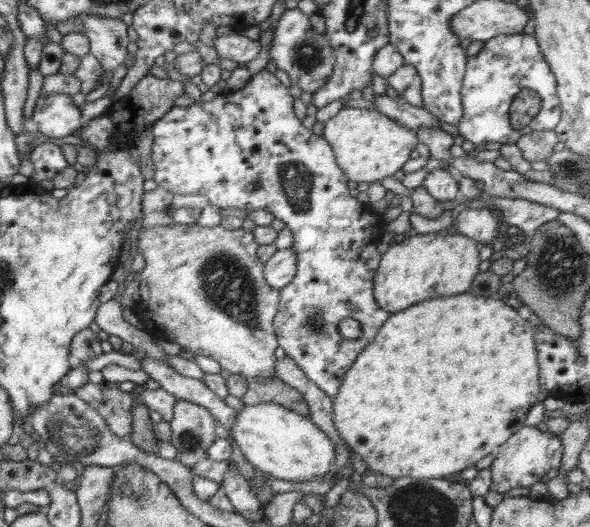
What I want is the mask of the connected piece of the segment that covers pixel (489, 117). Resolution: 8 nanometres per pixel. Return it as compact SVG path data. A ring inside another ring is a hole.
M500 34L485 41L476 55L467 57L461 96L464 113L457 125L458 131L475 146L485 143L515 144L524 134L554 130L561 118L556 78L532 34ZM522 89L535 91L541 99L541 108L531 125L516 129L510 124L509 111L512 99Z

